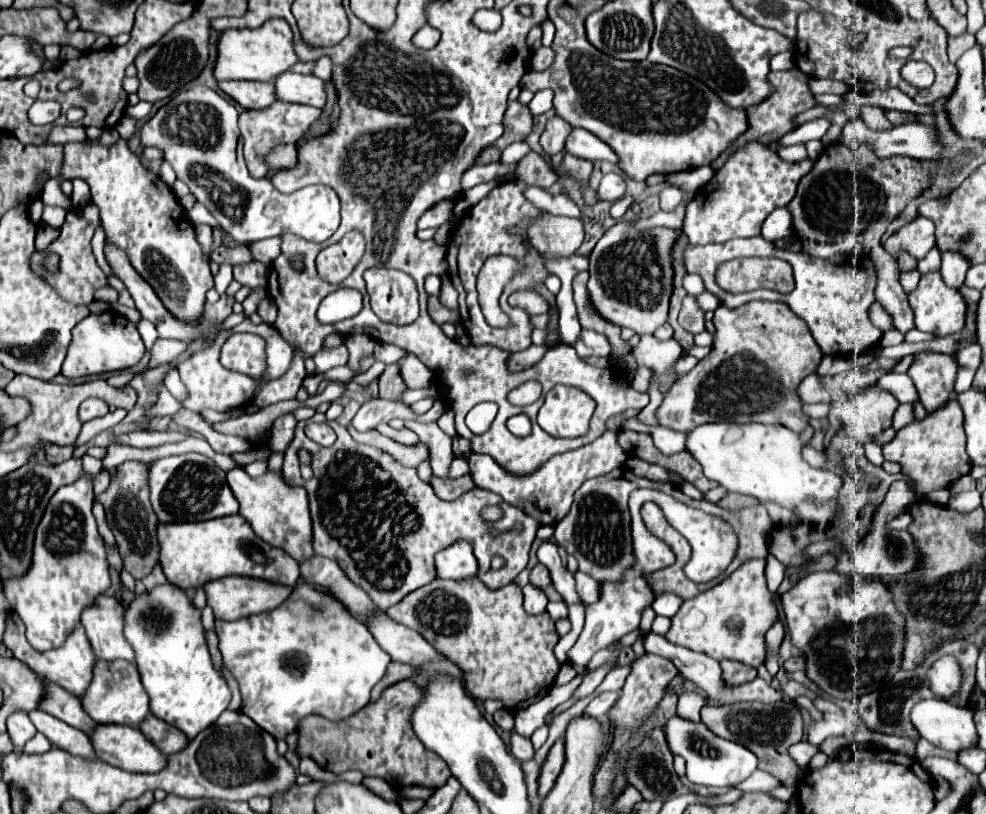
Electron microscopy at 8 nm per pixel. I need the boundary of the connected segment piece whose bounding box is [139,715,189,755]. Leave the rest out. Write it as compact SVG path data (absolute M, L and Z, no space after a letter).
M147 715L139 725L139 731L165 755L177 753L181 751L181 747L185 747L185 743L189 743L189 739L181 731L177 731L169 723L163 723L155 715Z

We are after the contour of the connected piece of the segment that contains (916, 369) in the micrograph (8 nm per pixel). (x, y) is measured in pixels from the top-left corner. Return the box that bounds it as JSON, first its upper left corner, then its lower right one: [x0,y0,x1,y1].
[907,353,957,413]

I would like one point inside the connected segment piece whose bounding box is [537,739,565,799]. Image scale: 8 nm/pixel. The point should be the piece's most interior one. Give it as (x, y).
(551, 767)

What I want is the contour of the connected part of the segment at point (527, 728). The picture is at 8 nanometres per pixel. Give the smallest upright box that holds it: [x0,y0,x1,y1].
[515,675,583,737]

